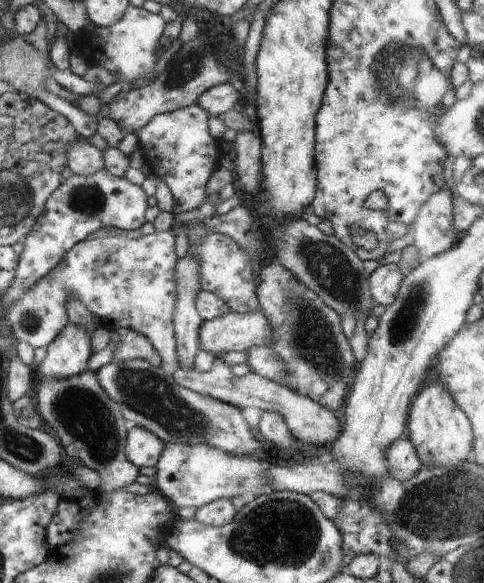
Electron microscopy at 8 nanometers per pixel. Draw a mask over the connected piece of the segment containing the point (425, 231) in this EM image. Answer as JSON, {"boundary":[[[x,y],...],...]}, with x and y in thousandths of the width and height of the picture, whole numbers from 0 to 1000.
{"boundary":[[[926,326],[897,333],[874,352],[864,372],[841,389],[843,396],[855,400],[851,420],[874,444],[928,429],[955,407],[936,384],[934,333]]]}

